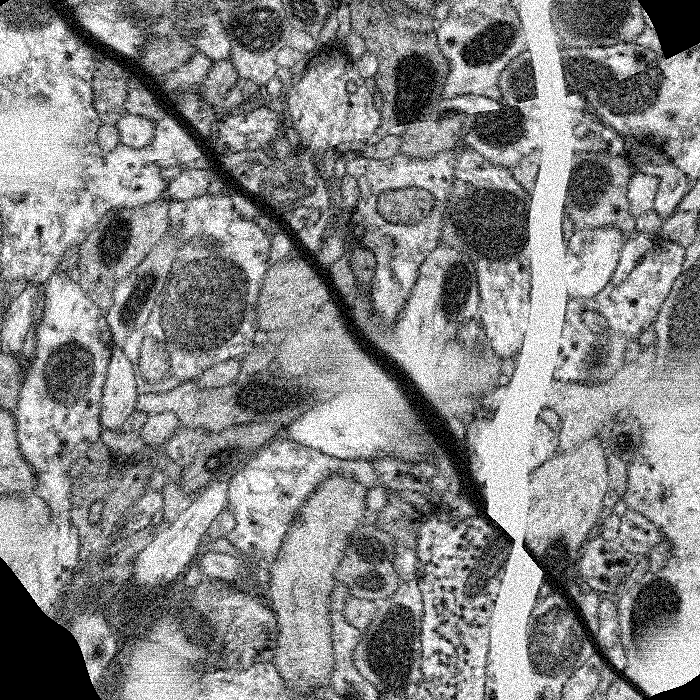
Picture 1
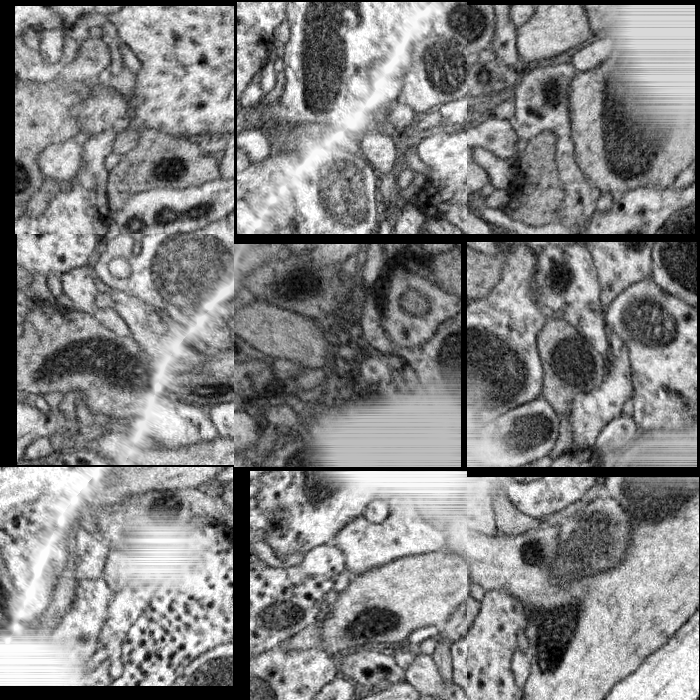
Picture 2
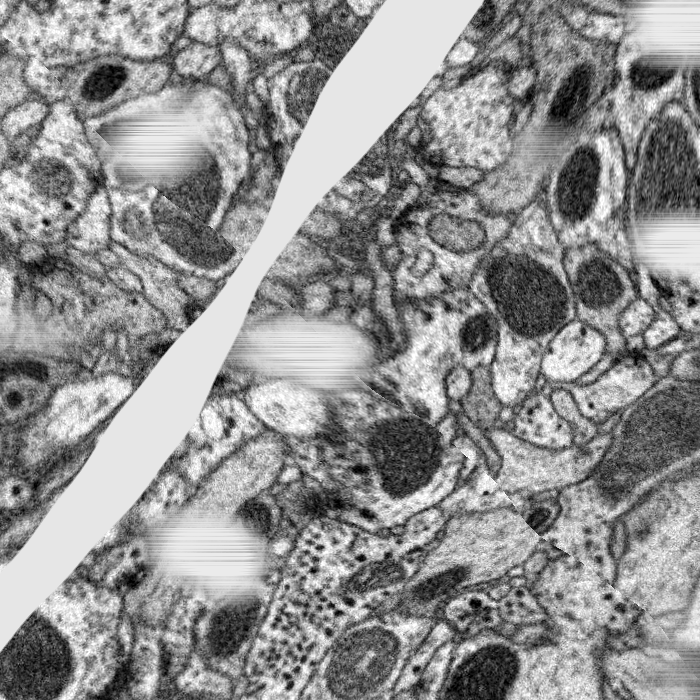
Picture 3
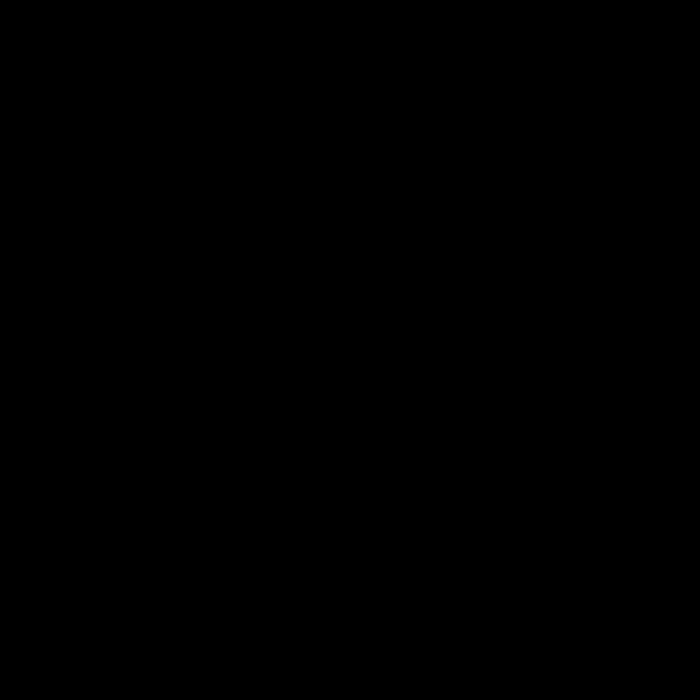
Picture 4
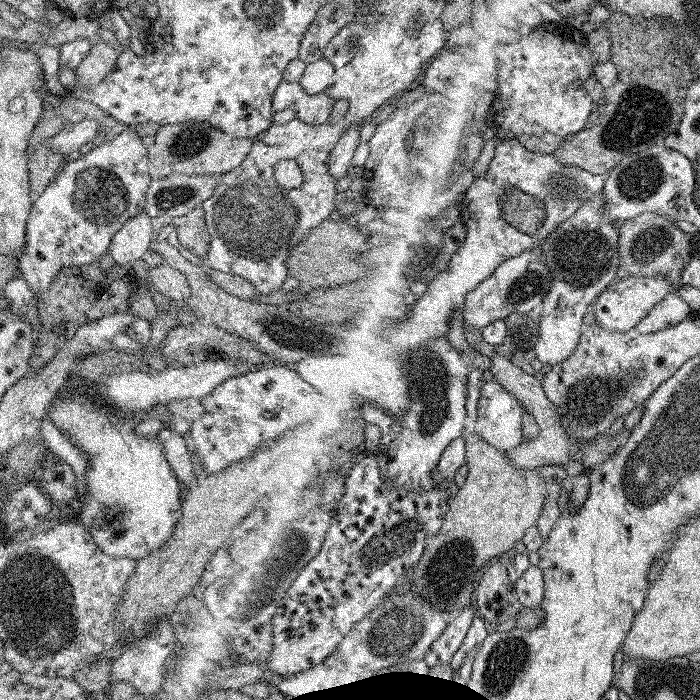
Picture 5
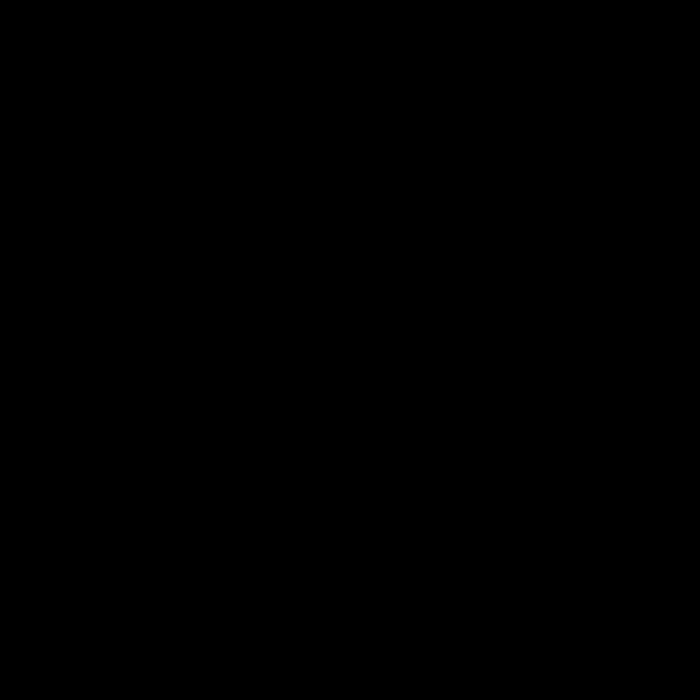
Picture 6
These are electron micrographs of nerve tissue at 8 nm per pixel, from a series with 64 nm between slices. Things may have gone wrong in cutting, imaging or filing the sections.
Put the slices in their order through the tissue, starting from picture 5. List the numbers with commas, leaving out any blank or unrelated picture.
5, 1, 3, 2

